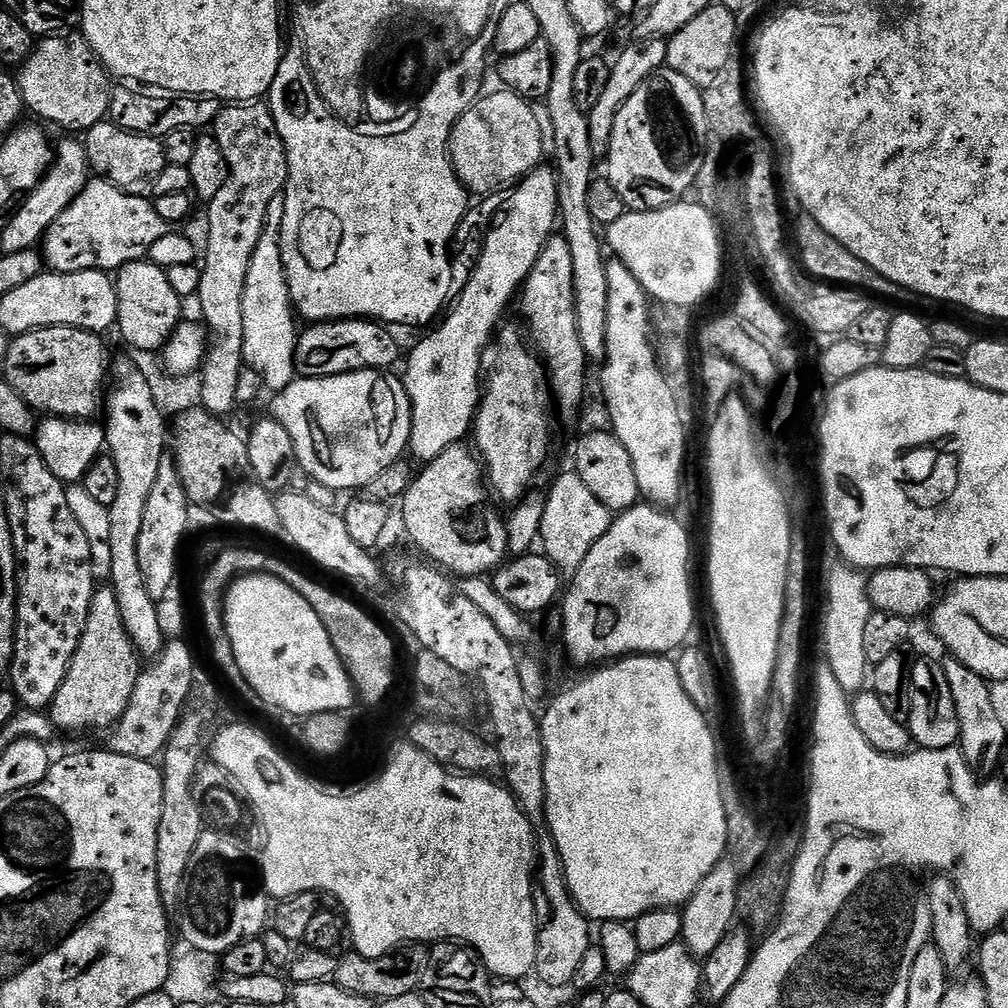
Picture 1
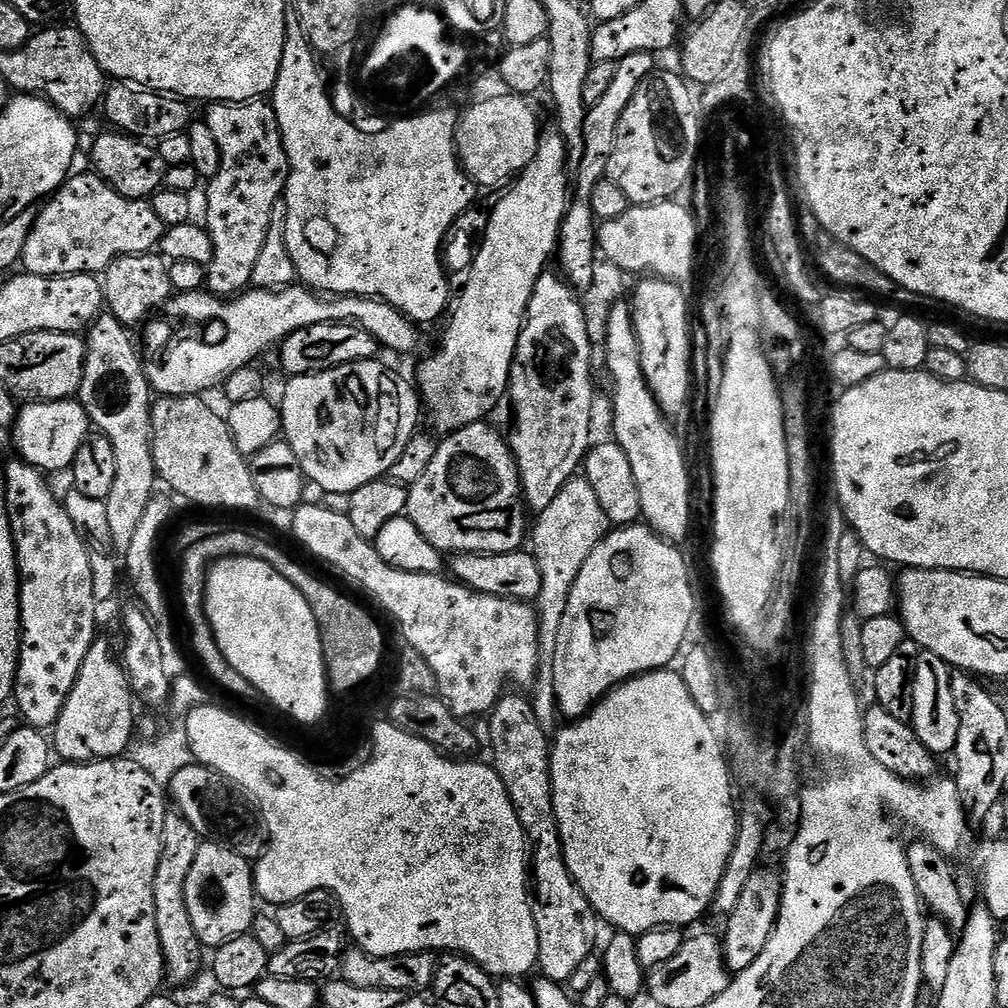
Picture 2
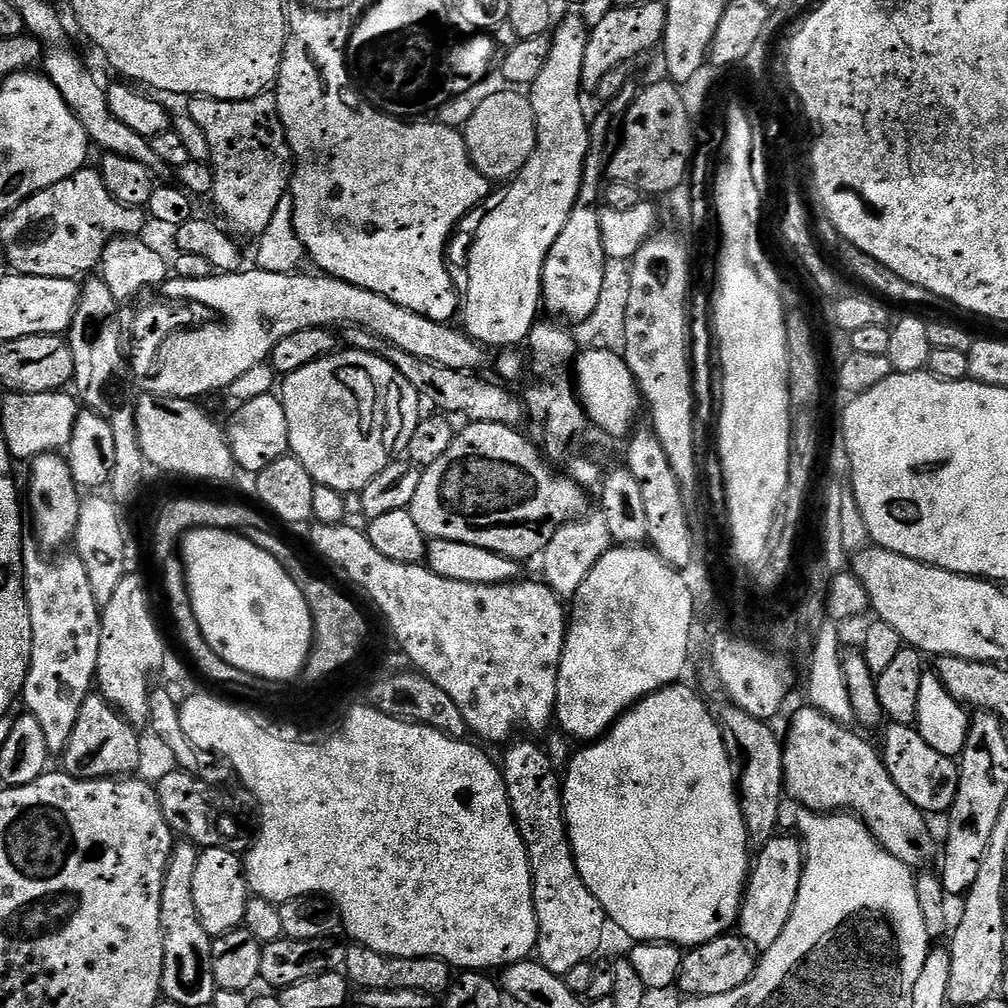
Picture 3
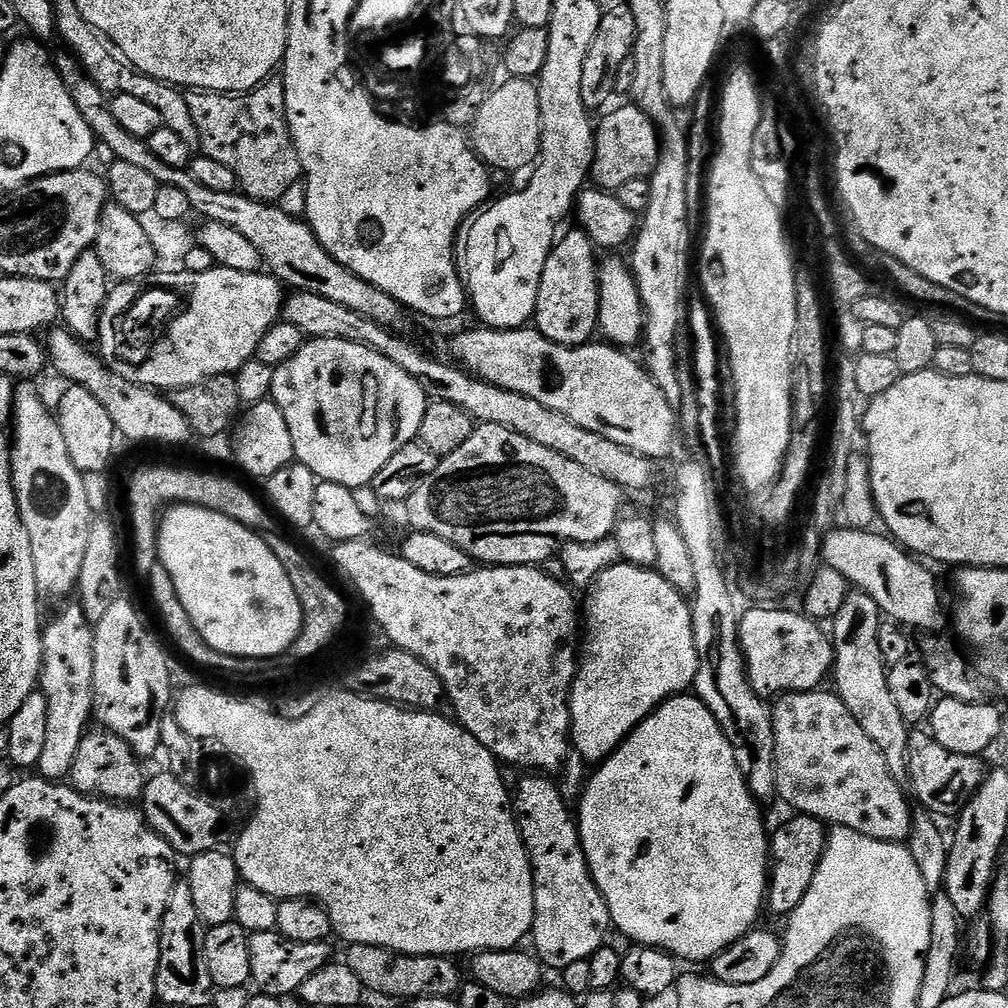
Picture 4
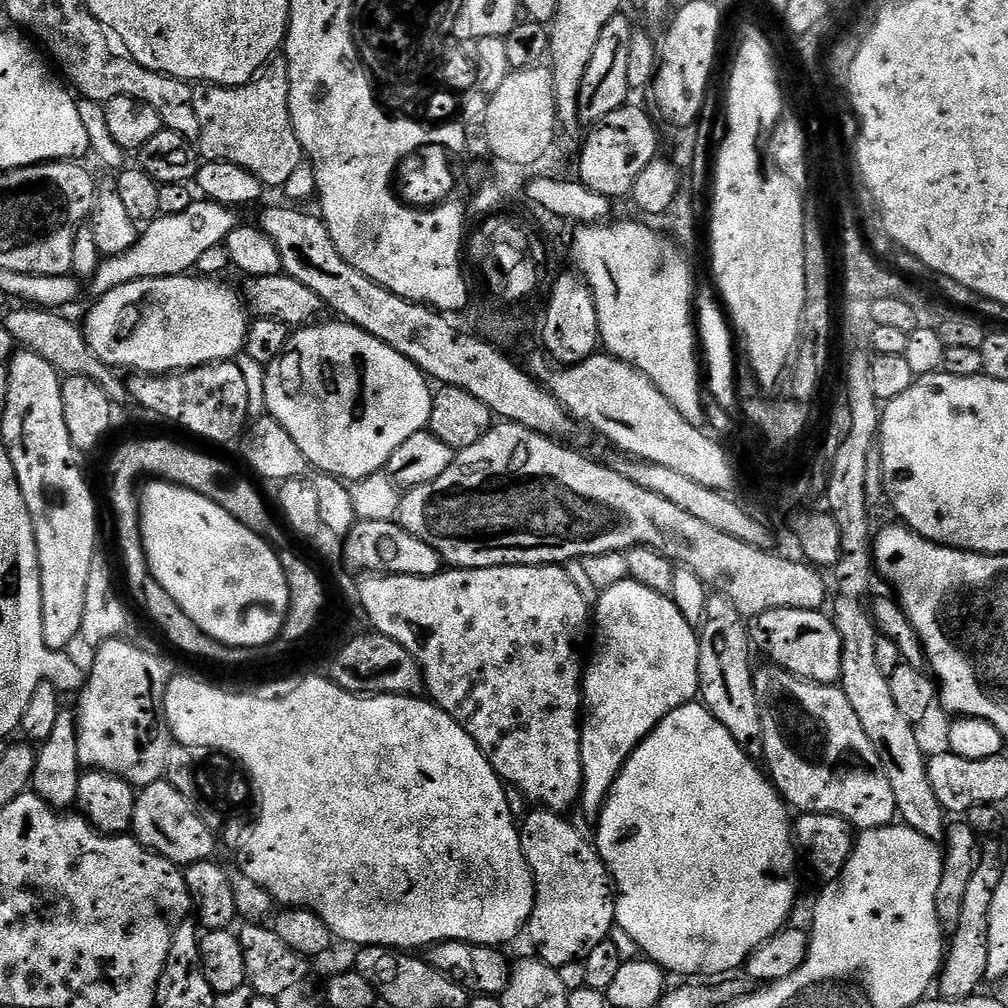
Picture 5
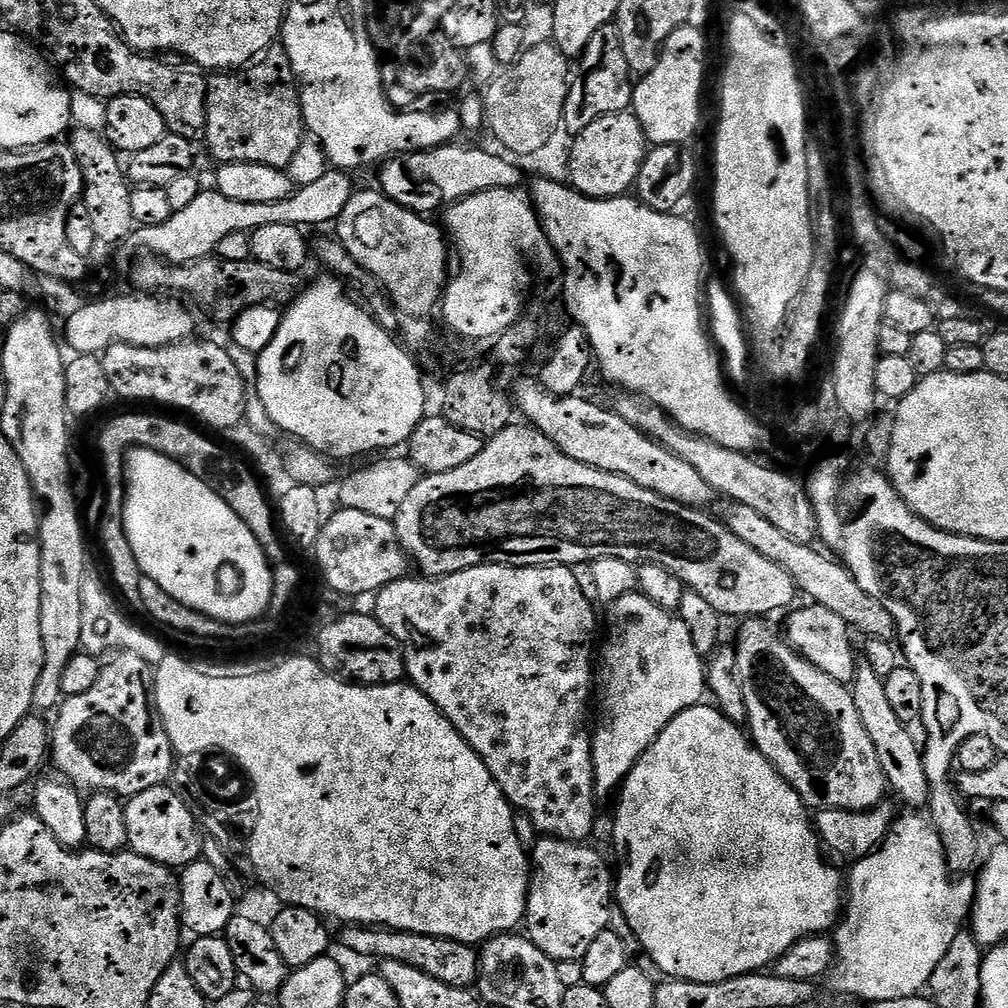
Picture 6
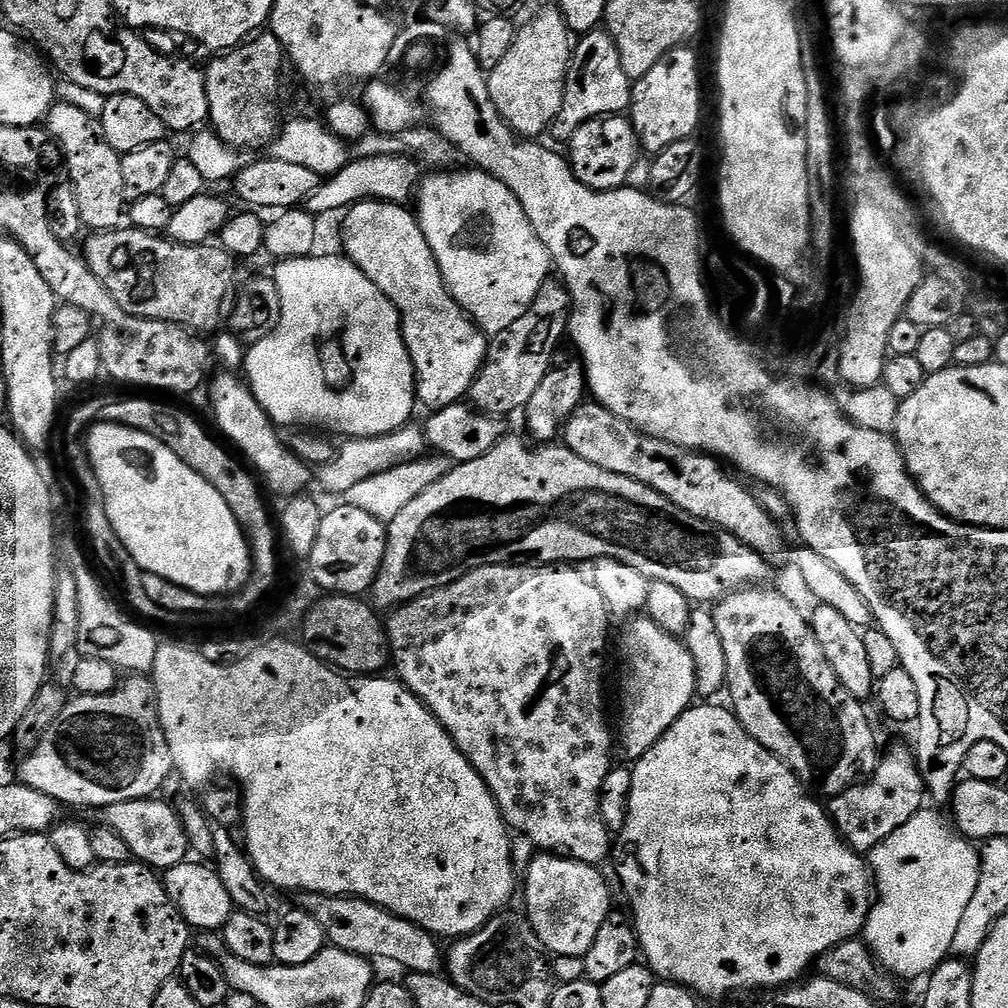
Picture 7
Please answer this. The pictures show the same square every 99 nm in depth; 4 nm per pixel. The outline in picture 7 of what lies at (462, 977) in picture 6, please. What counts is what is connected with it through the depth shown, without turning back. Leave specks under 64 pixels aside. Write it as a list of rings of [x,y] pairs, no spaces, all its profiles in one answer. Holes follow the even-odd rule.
[[[305,892],[299,898],[299,907],[322,922],[331,947],[349,952],[352,956],[363,956],[369,962],[389,960],[392,964],[408,968],[409,973],[430,974],[441,971],[441,941],[422,926],[379,908],[369,900],[358,900],[355,896],[323,896],[317,892]]]

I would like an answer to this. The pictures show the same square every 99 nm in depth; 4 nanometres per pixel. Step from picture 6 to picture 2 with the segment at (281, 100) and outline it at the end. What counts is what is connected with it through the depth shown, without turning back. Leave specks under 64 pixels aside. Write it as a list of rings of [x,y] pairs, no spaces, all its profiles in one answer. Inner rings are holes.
[[[267,99],[250,100],[242,104],[212,102],[206,122],[214,142],[218,142],[220,169],[208,184],[208,221],[206,227],[214,242],[214,258],[206,265],[206,288],[213,296],[235,298],[252,284],[254,265],[262,246],[266,246],[266,234],[270,230],[270,218],[274,206],[281,203],[284,187],[288,184],[288,159],[284,139],[278,126],[276,112]]]

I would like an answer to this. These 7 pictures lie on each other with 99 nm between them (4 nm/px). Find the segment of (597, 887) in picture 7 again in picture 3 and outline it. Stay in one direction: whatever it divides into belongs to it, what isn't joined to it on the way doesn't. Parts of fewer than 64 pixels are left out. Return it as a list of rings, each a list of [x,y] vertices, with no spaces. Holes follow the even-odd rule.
[[[520,738],[503,749],[502,771],[512,817],[522,834],[532,867],[532,901],[538,922],[534,956],[546,970],[565,976],[574,966],[593,959],[591,956],[604,940],[606,917],[598,898],[594,898],[586,882],[582,882],[582,874],[578,874],[574,862],[564,821],[561,773],[550,762],[547,751],[532,740],[535,739]]]

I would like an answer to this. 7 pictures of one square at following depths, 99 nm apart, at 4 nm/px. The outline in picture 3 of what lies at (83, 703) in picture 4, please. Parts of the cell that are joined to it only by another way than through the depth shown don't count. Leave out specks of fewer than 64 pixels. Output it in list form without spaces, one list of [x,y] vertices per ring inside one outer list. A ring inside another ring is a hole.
[[[28,538],[24,542],[24,589],[26,590],[26,602],[30,610],[30,634],[32,635],[32,649],[30,650],[30,666],[26,674],[26,682],[24,683],[24,691],[22,693],[22,704],[25,704],[27,711],[38,718],[38,726],[42,726],[42,734],[46,738],[46,746],[49,753],[62,754],[66,750],[66,746],[70,742],[70,734],[74,734],[74,725],[78,722],[78,714],[82,710],[82,702],[86,702],[86,698],[93,695],[94,681],[96,679],[96,667],[98,666],[98,646],[100,645],[100,613],[101,605],[96,603],[94,598],[94,590],[90,590],[90,577],[86,575],[86,566],[82,566],[82,558],[78,558],[74,554],[68,556],[60,556],[64,554],[56,554],[51,560],[51,555],[45,554],[39,543],[35,539]]]

